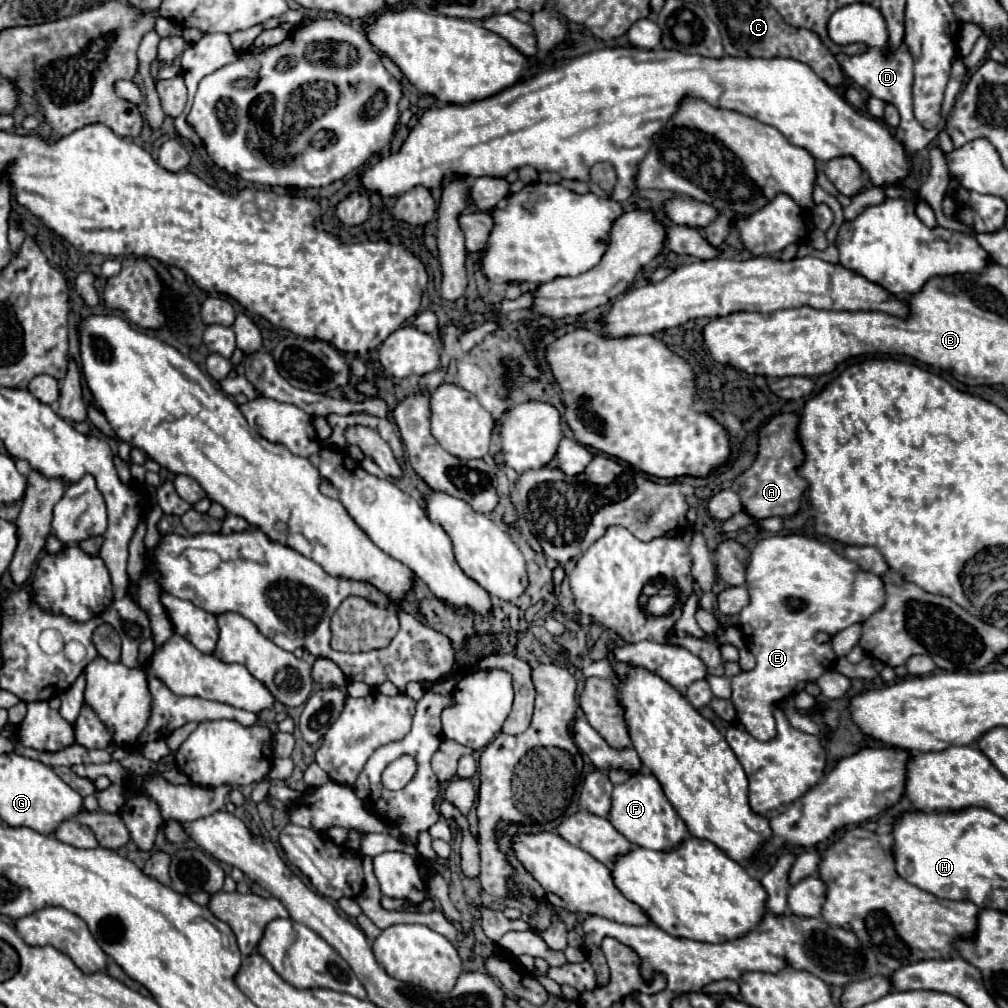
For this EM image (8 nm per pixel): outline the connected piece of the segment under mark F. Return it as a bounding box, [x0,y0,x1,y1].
[609,773,691,851]

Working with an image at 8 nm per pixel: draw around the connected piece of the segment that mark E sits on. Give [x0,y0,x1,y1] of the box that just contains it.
[731,533,883,741]

